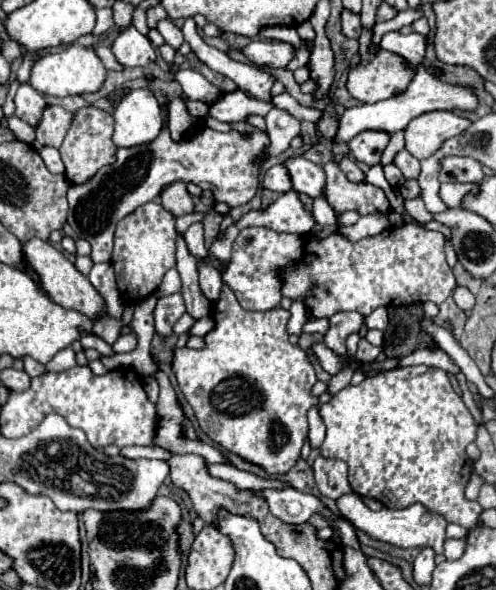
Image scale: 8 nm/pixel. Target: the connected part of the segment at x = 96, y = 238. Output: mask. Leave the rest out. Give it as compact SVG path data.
M163 125L161 133L151 143L119 149L117 161L113 165L99 169L97 175L83 185L71 185L67 193L67 223L81 239L91 243L93 263L111 261L115 225L123 217L133 213L139 205L153 201L173 181L195 183L201 189L209 189L213 191L215 201L223 201L229 207L237 207L251 201L259 185L257 175L261 163L257 161L257 157L267 145L269 139L263 131L257 131L251 137L243 137L239 131L221 133L205 125L199 127L195 135L181 141L173 141L169 135L169 127Z

